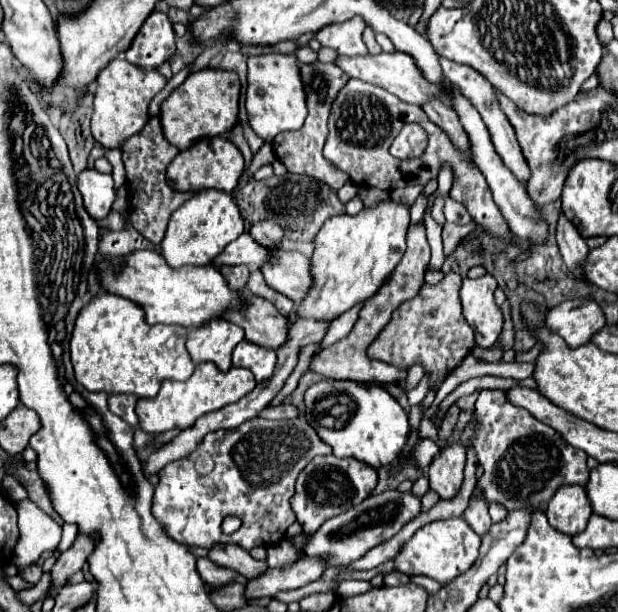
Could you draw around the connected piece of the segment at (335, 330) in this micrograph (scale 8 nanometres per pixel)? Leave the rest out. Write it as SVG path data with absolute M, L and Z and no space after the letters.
M349 311L349 315L341 315L341 319L333 321L331 327L327 329L323 341L319 343L319 349L325 349L325 347L337 343L339 339L343 339L351 331L351 327L353 327L355 321L357 321L357 311Z

